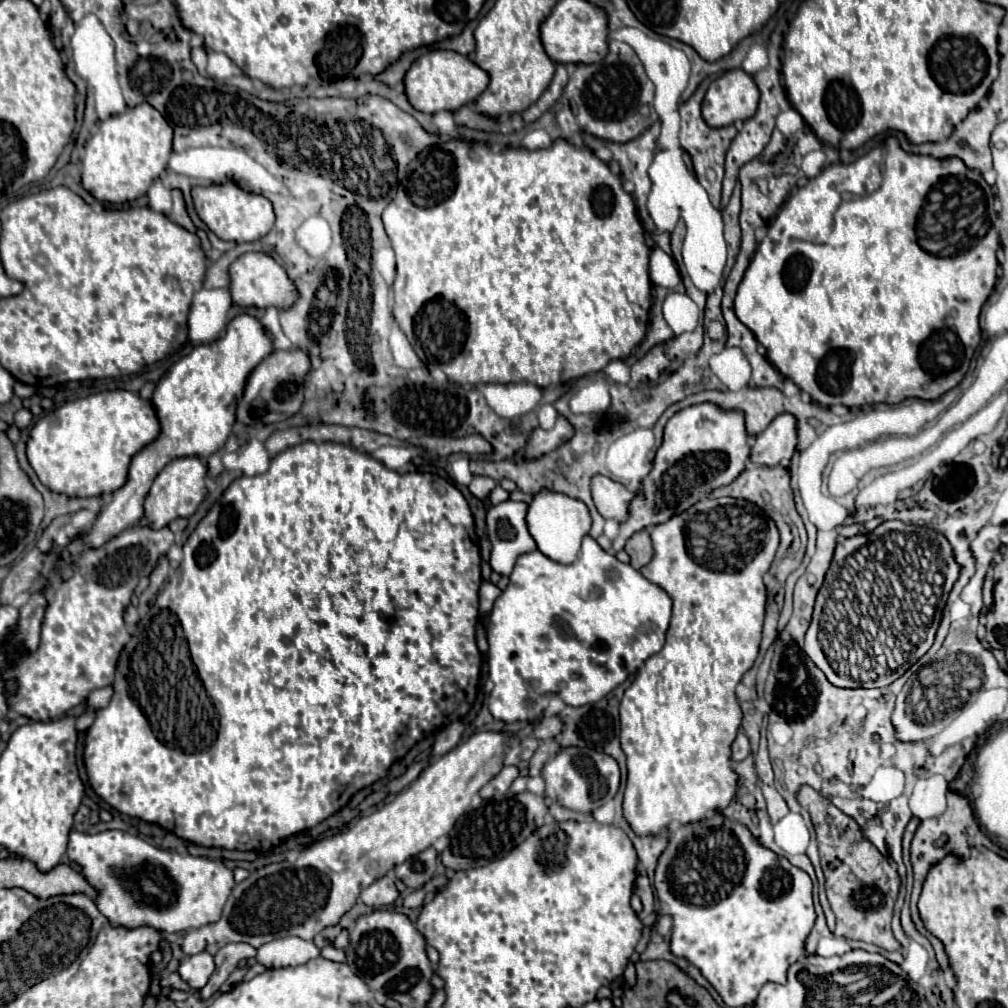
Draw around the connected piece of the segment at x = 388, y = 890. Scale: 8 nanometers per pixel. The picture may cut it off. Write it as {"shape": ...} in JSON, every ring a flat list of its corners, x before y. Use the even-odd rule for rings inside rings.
{"shape":[[386,875,382,879,376,879,370,887,366,887,360,897,362,897,362,901,366,905,380,907,380,905,392,905,396,901,396,897,398,897,398,891,396,891,394,881]]}

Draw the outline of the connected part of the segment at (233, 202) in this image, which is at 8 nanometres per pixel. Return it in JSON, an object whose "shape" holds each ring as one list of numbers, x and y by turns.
{"shape":[[234,183,210,185,210,187,194,187,192,201,198,217,214,231,222,241,256,241,262,239,274,227,274,209,272,203,262,195,252,195,236,187]]}

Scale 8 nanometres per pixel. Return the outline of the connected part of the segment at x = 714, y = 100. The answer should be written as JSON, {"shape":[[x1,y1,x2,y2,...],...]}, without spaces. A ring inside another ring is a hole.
{"shape":[[730,69,710,83,702,103,702,117,710,127,726,127,736,119,748,119,750,115,754,115,756,107,758,107,758,85,754,83,752,75,746,75,746,71,742,69]]}

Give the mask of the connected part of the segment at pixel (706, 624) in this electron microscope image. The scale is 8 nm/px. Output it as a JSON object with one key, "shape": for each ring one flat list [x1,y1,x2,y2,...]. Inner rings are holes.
{"shape":[[718,497,718,499,702,499,690,511,682,511,682,515,674,515,674,519,668,519,666,523,660,523,654,527,652,533,652,545,654,545,654,557,652,561,643,567,640,572,644,577,650,579,652,583,660,585,666,589,666,593,674,601,672,609,672,621,666,633,666,643,660,653,652,655,636,673,632,685,624,691,624,697,620,701,620,743,622,751,626,753,628,759,628,783,623,795,623,814,626,815,628,823,638,835,650,835,666,829,672,821,680,823,690,823,690,821,700,821,706,811,716,811,724,809,730,805,730,801,736,797,736,781,738,775,732,771,732,759,730,759,730,743,736,737,736,731,740,727,742,711,738,705,738,699,734,695,736,685,740,683,742,675,754,665,756,655,758,655,758,645,760,645,760,631,764,623,764,607,766,607,766,587,764,587,764,573,770,569,770,563,774,559,774,553,778,551,780,535,776,523,764,515,764,511,746,499,736,499,736,497]]}

